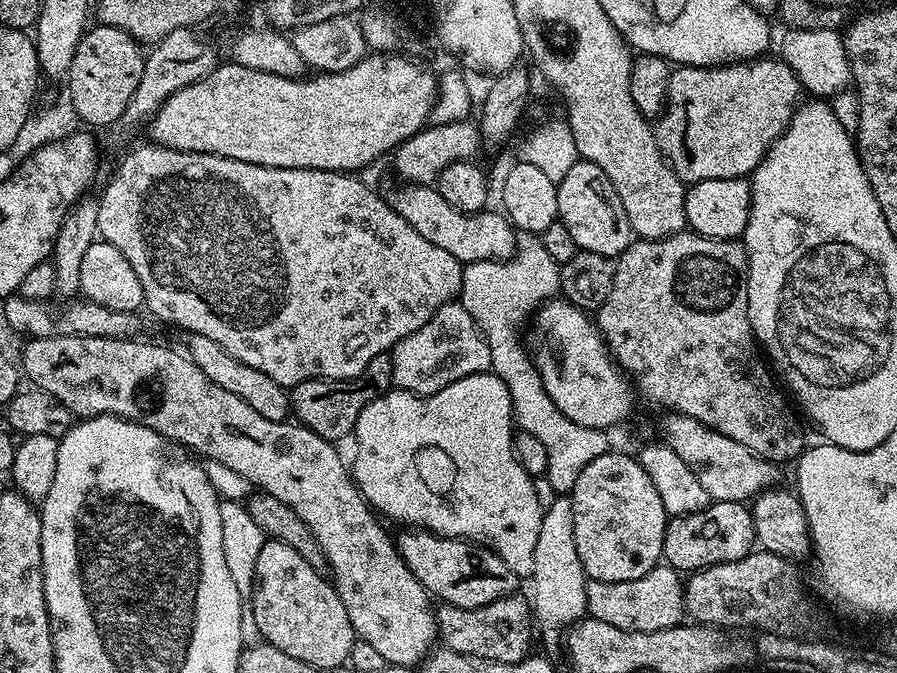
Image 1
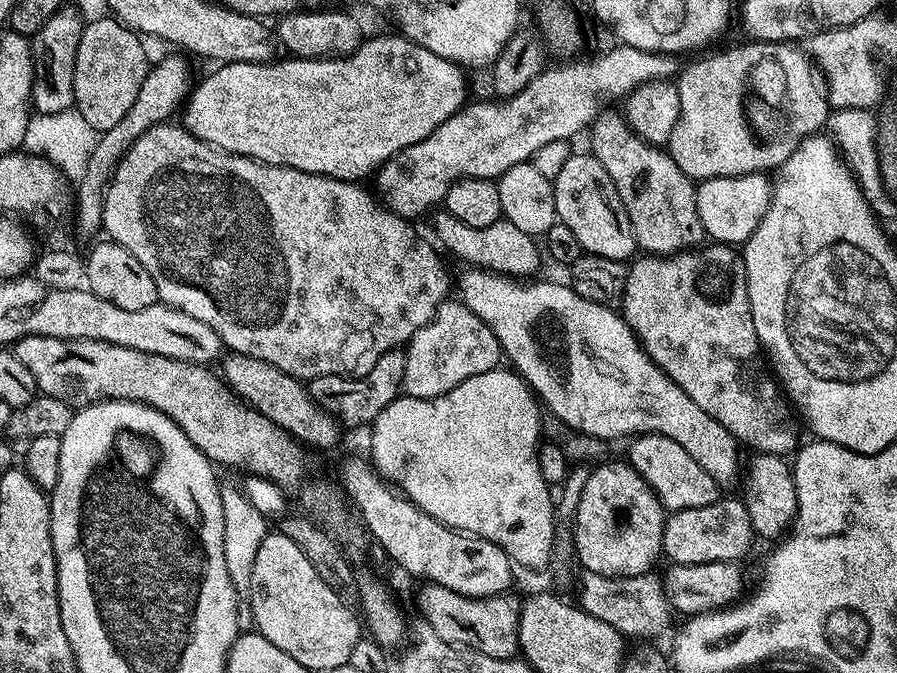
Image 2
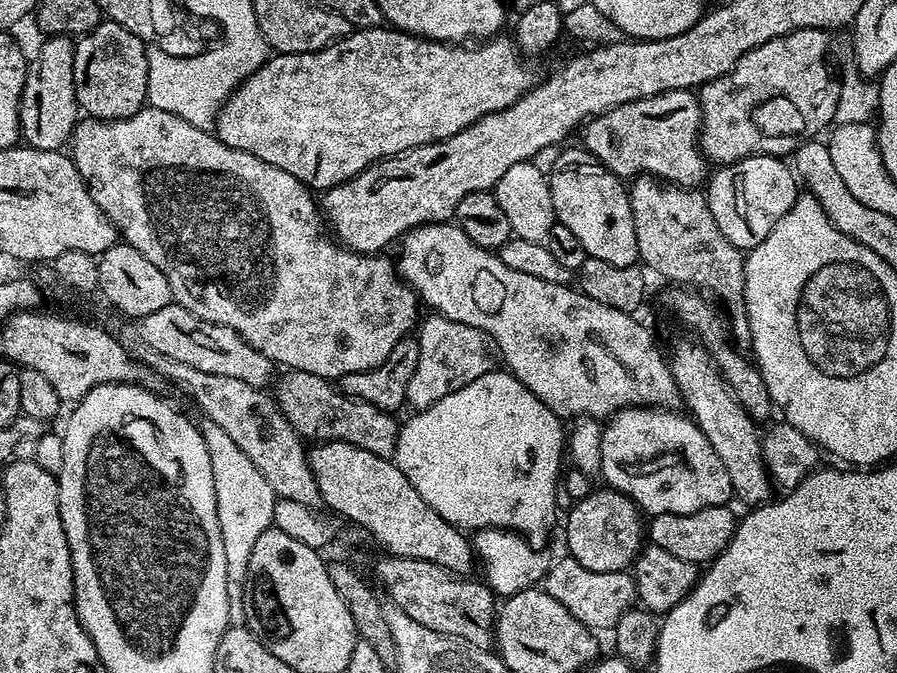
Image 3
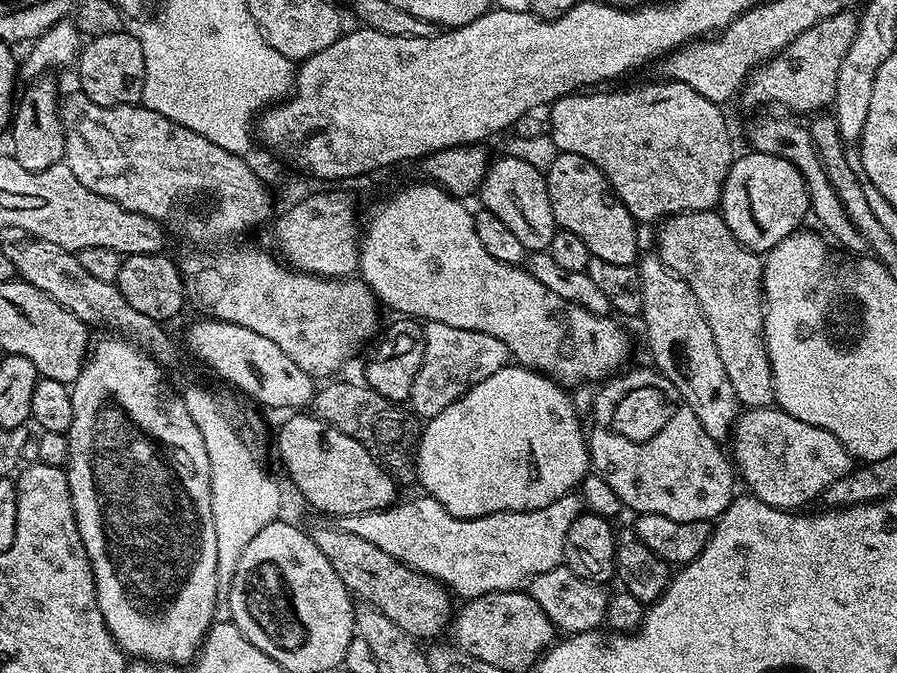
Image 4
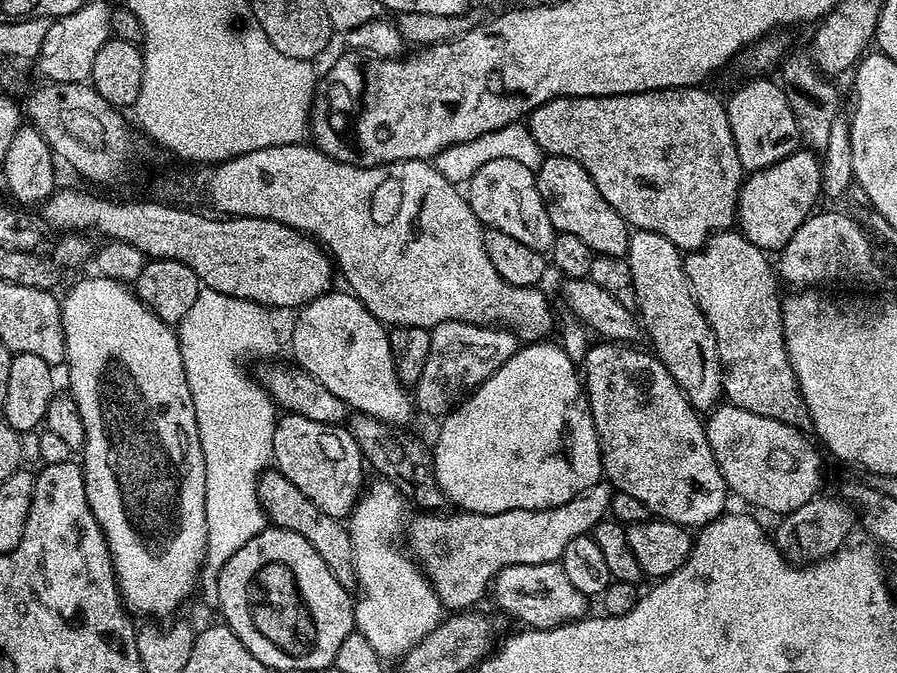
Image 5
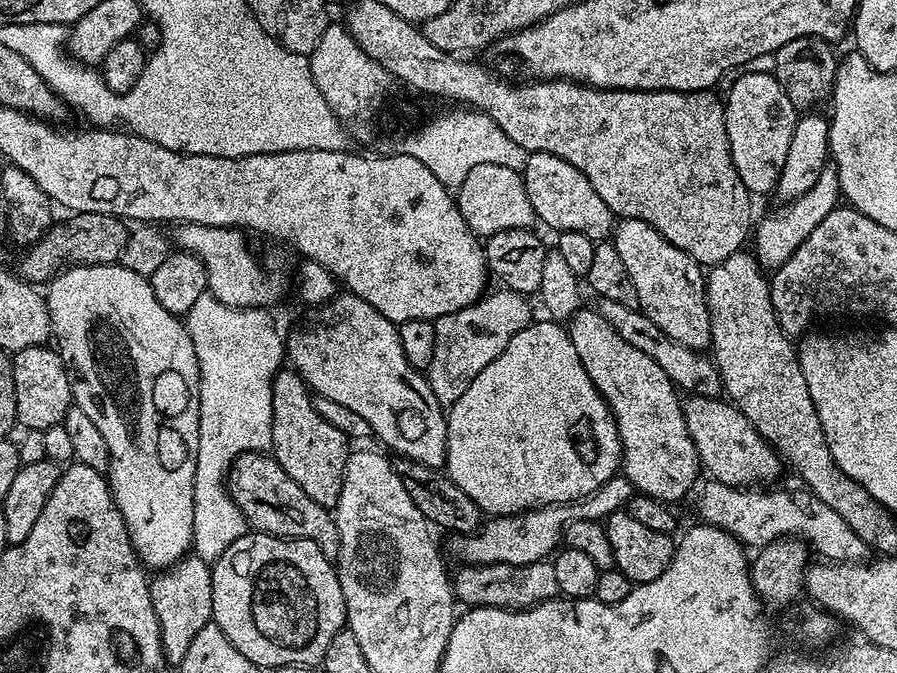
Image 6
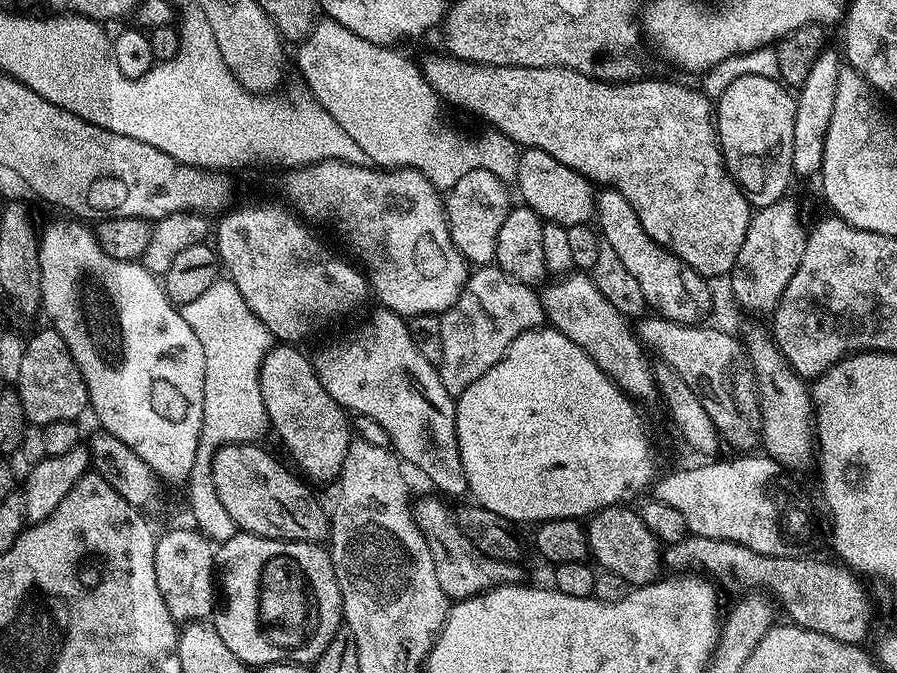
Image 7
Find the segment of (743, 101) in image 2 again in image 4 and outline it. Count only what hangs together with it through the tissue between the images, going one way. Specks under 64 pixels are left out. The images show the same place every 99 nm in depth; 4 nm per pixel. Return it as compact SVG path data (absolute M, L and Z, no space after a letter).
M852 10L834 14L810 26L810 30L798 34L798 38L790 42L790 46L786 46L775 56L757 63L744 81L742 97L744 96L745 102L772 104L777 100L778 103L785 104L789 108L785 109L792 114L816 114L827 109L835 98L838 70L841 69L842 60L854 40L857 19L857 13Z

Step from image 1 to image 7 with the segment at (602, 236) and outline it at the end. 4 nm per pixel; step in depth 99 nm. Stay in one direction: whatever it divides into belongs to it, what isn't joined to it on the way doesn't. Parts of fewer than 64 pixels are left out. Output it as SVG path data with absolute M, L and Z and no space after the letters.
M526 148L521 151L518 162L518 174L514 181L515 187L520 187L520 196L527 207L533 208L540 215L541 220L550 223L561 224L564 228L569 228L575 224L589 223L596 214L596 197L592 181L586 179L582 174L570 170L570 166L562 166L558 158L546 154L546 150L537 148Z

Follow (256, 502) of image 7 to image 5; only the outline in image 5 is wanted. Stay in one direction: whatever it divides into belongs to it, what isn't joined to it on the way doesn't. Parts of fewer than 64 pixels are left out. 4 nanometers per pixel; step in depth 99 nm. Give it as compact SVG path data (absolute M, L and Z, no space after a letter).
M275 470L261 472L258 494L265 517L275 527L285 528L294 534L302 534L302 538L306 538L306 542L310 542L310 546L318 550L322 562L330 566L330 574L334 574L334 578L338 578L338 582L342 582L344 588L349 590L356 588L356 570L352 561L348 530L337 517L322 514L322 510L318 510L318 506L314 506L314 502L310 502L310 498L306 498L306 494L298 490L298 486L294 486L294 482L290 482L281 472Z

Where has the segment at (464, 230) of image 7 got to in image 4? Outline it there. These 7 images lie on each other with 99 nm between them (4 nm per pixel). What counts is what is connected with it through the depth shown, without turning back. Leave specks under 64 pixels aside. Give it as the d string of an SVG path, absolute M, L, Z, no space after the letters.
M507 154L501 156L501 160L493 159L489 163L488 173L479 186L478 197L480 196L481 202L484 203L481 205L487 212L494 214L494 218L500 219L515 234L518 242L522 242L522 246L529 253L547 252L550 238L554 238L557 227L554 214L550 210L550 194L545 173L534 170L534 166L530 166L530 162L522 162L522 158L514 158Z

